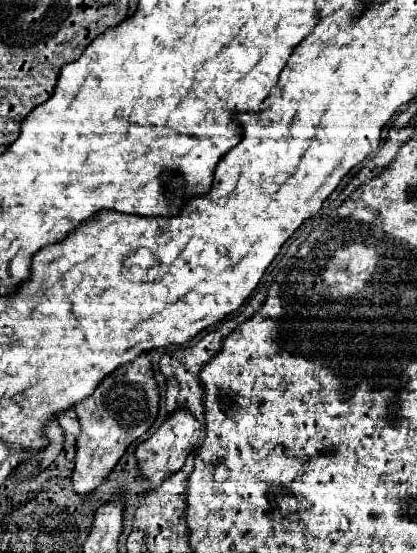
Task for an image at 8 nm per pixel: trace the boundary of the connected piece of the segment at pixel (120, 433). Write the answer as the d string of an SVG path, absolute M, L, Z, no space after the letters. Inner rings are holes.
M145 354L135 358L131 364L113 370L99 388L83 404L73 406L81 424L81 436L77 436L77 454L73 470L73 488L79 494L93 492L123 456L125 448L141 438L155 422L159 412L159 390L153 376L151 362Z

